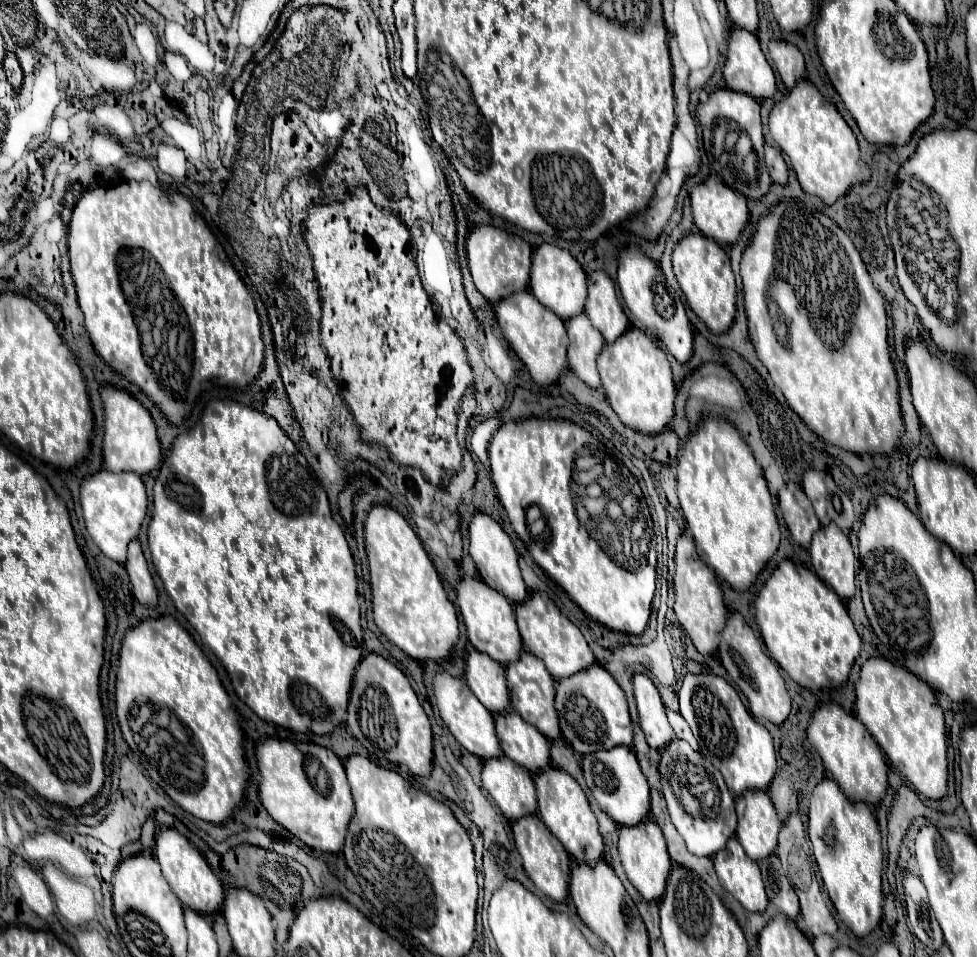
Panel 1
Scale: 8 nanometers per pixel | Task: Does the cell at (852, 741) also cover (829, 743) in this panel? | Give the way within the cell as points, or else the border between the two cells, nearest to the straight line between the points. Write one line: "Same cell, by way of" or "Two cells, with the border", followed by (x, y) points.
Same cell, by way of (842, 746)

